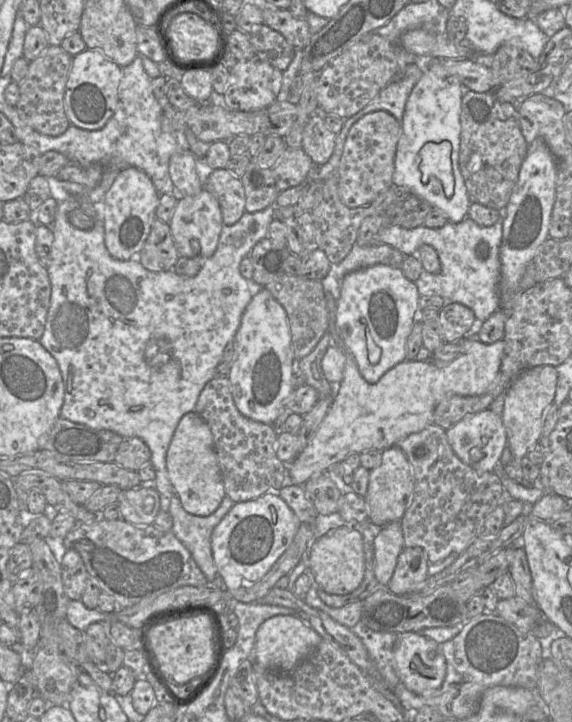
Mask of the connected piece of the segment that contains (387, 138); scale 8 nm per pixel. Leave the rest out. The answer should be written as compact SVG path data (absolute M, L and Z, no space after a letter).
M384 110L370 112L352 125L337 168L338 194L347 207L357 208L373 202L393 186L394 158L400 133L400 122Z

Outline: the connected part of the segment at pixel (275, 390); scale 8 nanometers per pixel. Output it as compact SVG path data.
M264 287L246 307L240 327L234 337L236 359L231 364L229 380L231 393L239 412L254 421L273 424L284 411L283 401L294 391L292 365L295 361L288 316L283 306Z

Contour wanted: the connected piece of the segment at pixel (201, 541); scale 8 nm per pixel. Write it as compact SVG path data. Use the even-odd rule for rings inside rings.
M178 495L171 499L168 510L173 519L171 531L189 550L209 583L221 583L212 553L211 535L233 505L231 498L225 495L215 512L202 517L188 513Z

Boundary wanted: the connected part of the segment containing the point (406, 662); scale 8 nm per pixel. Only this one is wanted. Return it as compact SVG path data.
M421 633L398 634L394 659L400 682L416 694L435 692L445 679L446 660L441 644Z

